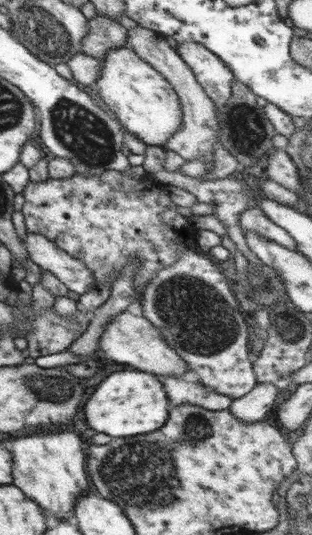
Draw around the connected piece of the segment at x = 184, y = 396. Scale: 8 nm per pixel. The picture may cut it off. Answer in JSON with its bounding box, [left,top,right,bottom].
[156,375,232,411]

